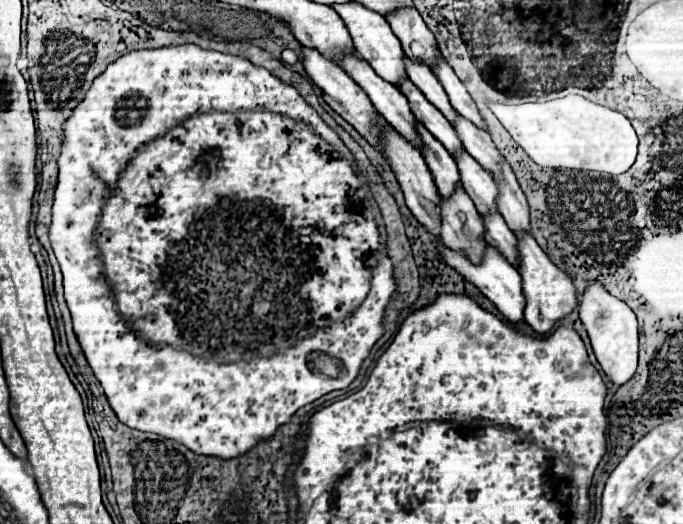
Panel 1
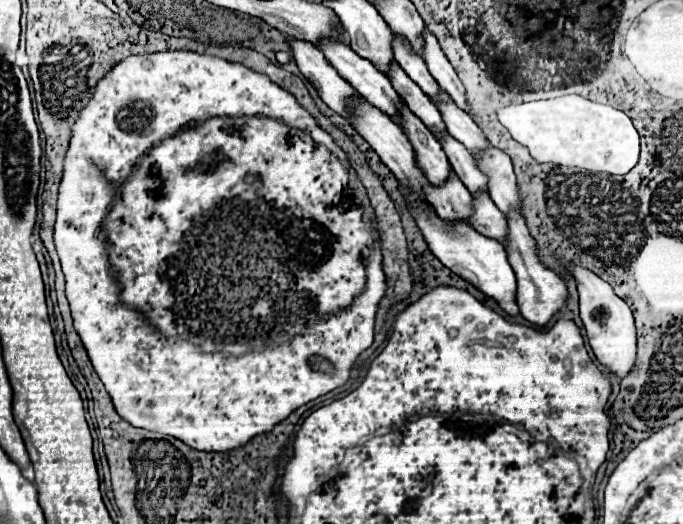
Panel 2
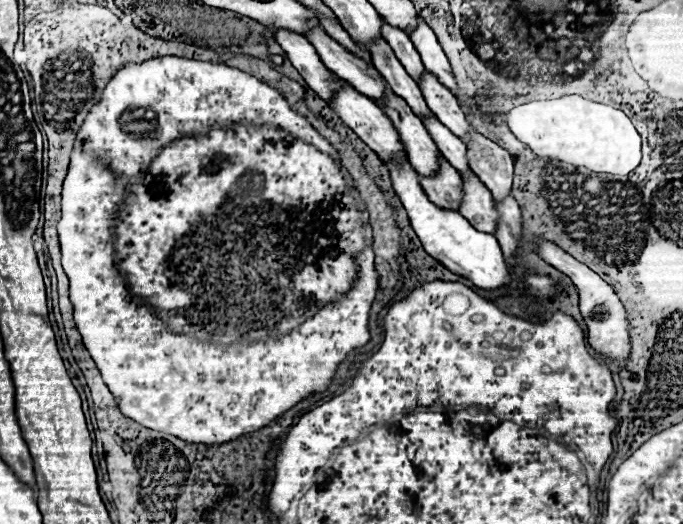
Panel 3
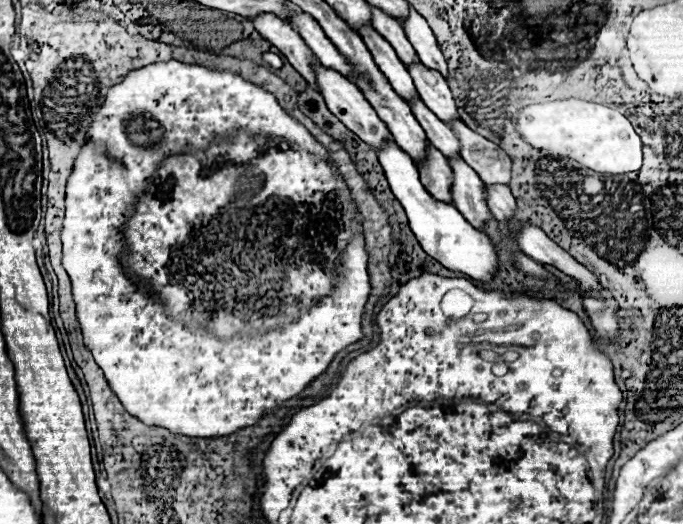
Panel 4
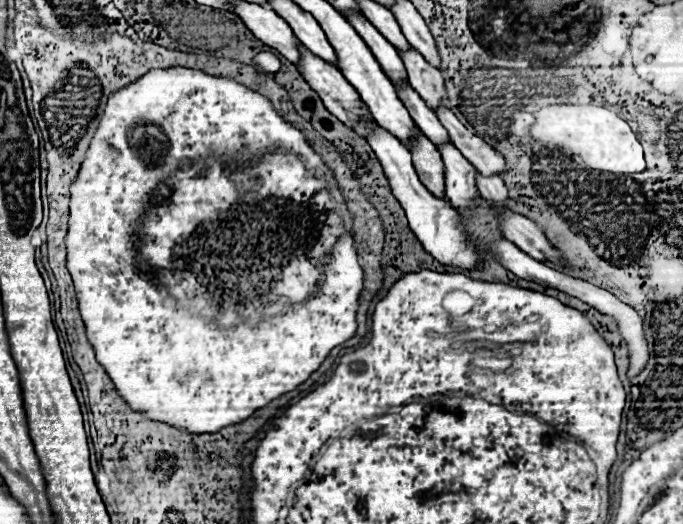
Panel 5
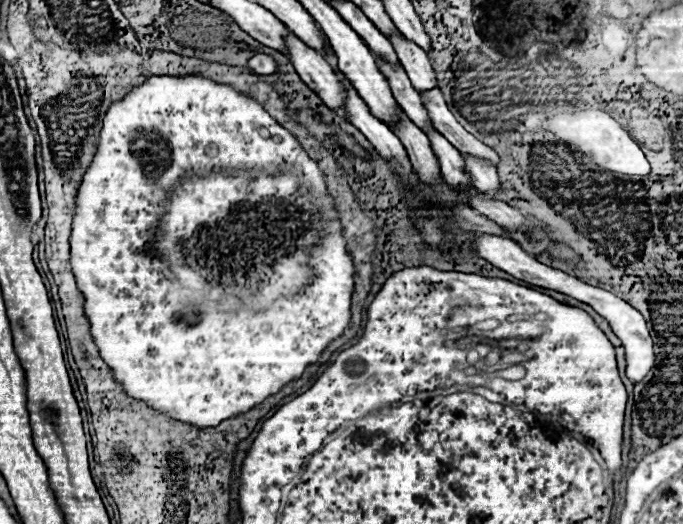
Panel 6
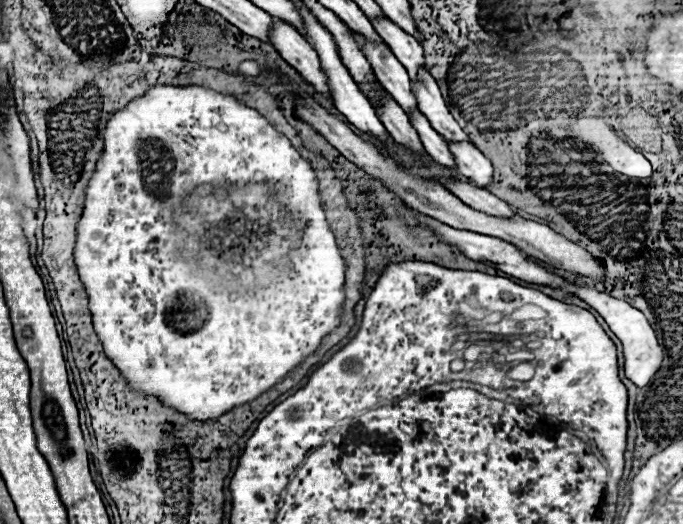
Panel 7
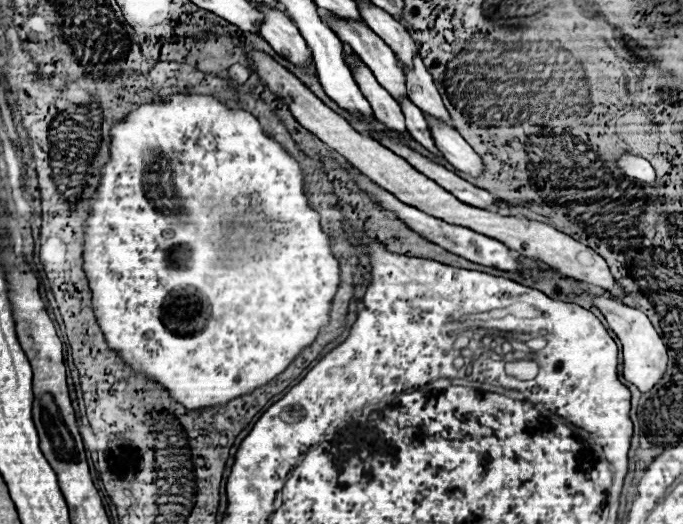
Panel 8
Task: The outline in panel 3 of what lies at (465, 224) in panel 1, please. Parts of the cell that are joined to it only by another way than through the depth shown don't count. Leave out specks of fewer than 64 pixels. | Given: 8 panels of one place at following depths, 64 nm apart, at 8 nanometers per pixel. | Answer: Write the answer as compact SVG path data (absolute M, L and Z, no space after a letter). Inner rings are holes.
M440 156L440 168L432 176L420 178L422 188L426 190L428 198L446 210L458 210L462 188L460 188L460 174L446 162L446 158Z

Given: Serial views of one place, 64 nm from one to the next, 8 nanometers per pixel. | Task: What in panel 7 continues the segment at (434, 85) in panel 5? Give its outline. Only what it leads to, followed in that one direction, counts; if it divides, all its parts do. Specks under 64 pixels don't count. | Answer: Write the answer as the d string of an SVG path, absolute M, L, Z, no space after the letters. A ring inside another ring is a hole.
M386 16L370 18L370 22L372 22L374 30L378 32L378 36L390 46L394 56L404 64L410 78L416 78L418 66L424 66L424 52L422 52L422 46L418 44L418 40L414 36L406 34L400 26L396 26Z

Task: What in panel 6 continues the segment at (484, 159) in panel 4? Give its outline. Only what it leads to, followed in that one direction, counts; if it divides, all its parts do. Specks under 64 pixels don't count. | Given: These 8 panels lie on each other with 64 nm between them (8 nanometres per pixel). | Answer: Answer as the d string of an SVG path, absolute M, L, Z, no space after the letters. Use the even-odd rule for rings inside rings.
M432 88L432 90L426 90L426 92L420 92L422 94L422 104L434 124L434 128L450 142L454 144L460 152L466 152L466 154L478 154L480 158L486 158L492 166L498 164L498 156L494 154L494 150L490 150L486 144L482 144L480 140L476 140L472 134L468 134L458 122L456 118L452 116L452 112L448 110L444 98L442 98L442 92L440 88Z

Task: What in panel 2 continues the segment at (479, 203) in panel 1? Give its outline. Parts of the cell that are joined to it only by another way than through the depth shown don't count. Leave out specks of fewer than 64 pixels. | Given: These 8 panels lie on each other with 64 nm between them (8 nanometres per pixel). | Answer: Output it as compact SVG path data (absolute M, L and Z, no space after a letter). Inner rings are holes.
M442 134L442 136L436 136L436 138L442 144L442 150L446 152L452 170L466 184L466 188L470 192L474 192L474 190L488 190L486 176L476 168L476 162L474 162L472 154L464 148L464 144L460 144L450 134Z

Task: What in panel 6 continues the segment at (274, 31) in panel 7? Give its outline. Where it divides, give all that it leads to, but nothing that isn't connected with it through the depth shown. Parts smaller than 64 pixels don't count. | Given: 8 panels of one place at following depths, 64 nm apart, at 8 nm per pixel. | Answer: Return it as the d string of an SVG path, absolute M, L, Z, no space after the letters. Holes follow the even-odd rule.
M288 32L284 36L284 44L298 76L324 100L326 106L330 106L338 116L346 118L346 112L342 110L342 98L346 92L342 90L342 84L338 82L338 76L326 58L306 46L294 32Z

